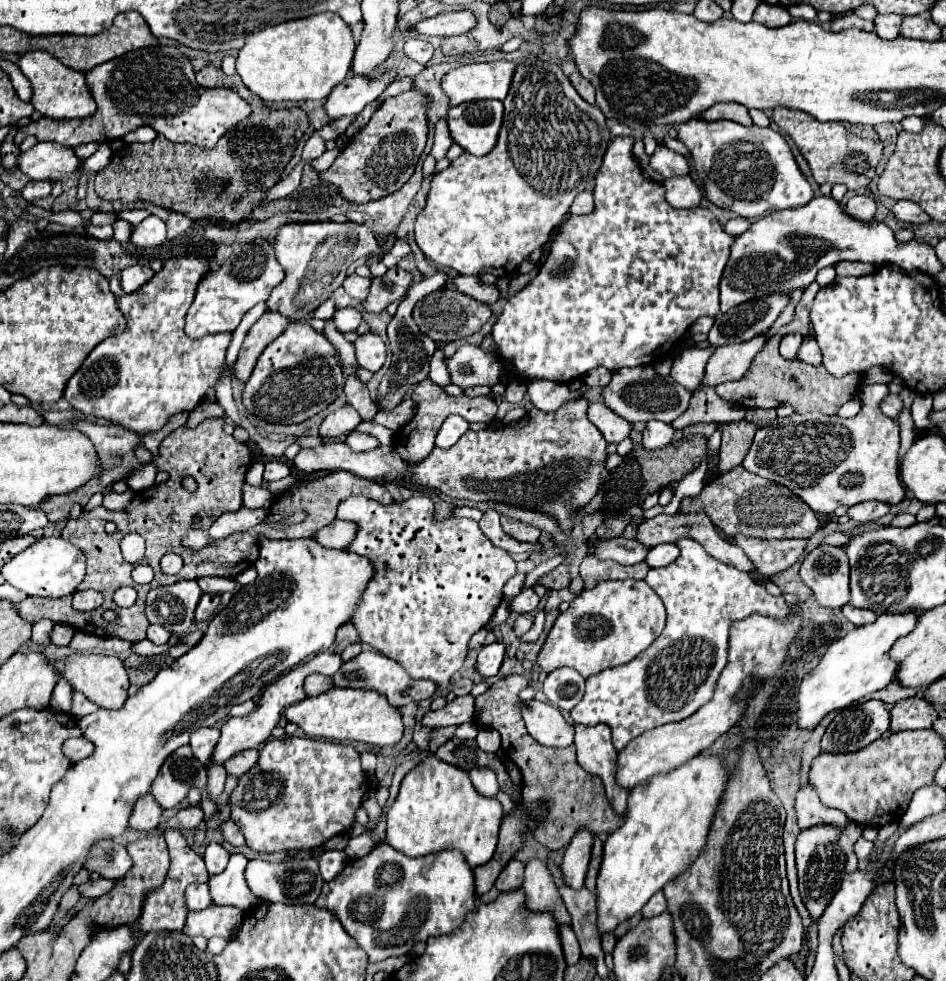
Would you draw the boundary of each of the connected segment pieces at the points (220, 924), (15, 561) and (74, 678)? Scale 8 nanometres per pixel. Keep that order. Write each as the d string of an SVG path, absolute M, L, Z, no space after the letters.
M208 906L202 912L188 912L188 920L184 926L184 934L190 936L220 936L220 938L232 938L238 932L238 926L242 924L244 910L238 910L236 906Z
M44 536L36 540L30 548L20 552L16 558L12 558L2 568L2 576L6 578L6 582L10 582L12 586L30 596L62 598L76 590L76 586L84 578L84 570L86 570L86 558L82 550L78 550L70 540L62 536Z
M70 654L60 660L52 660L50 666L58 672L60 678L70 682L72 690L82 692L88 700L96 702L100 708L122 708L126 702L128 674L120 658L106 654Z

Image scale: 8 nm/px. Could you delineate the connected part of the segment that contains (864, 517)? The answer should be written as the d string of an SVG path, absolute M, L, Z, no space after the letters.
M866 500L856 504L854 508L848 510L848 516L856 522L870 522L870 520L878 520L884 514L890 512L890 504L888 502L878 502L878 500Z

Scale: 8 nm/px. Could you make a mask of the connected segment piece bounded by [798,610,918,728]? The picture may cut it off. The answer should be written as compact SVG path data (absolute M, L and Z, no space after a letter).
M908 610L906 614L880 614L876 622L858 626L848 632L844 638L836 640L820 660L820 664L804 676L798 694L798 726L814 728L830 710L848 708L862 702L868 694L886 688L896 672L898 662L890 658L890 648L900 636L906 636L914 630L918 614Z

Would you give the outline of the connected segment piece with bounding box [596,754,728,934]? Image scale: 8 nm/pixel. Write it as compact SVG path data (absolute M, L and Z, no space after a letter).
M694 756L690 762L684 762L682 766L674 768L670 774L654 776L650 782L644 782L642 786L634 786L628 796L628 816L624 826L620 826L616 832L608 836L604 842L604 862L598 874L598 928L600 934L614 930L620 922L624 922L628 916L634 916L644 908L644 904L664 888L666 882L670 882L678 872L682 874L690 862L704 850L706 836L710 830L710 822L716 814L716 806L722 798L722 792L728 782L728 770L722 764L720 756Z

